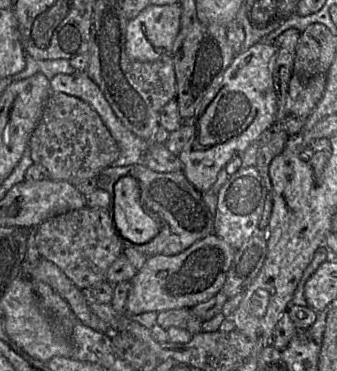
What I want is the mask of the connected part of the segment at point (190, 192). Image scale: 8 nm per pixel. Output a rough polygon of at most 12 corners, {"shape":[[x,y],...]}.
{"shape":[[110,165],[96,176],[112,195],[125,176],[160,226],[148,257],[176,255],[214,234],[215,211],[182,171]]}

